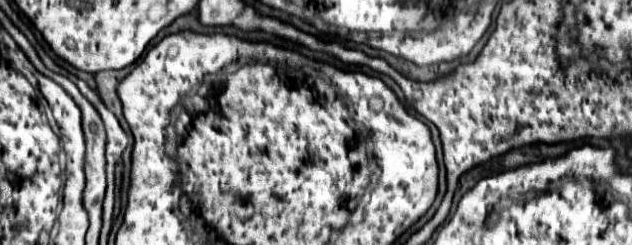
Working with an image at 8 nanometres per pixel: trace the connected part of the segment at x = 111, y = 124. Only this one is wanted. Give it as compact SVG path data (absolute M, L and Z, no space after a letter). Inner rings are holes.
M34 40L34 46L38 46L36 50L40 52L40 56L42 58L48 58L48 60L44 60L46 64L48 64L48 68L50 70L54 70L54 72L60 72L60 74L64 74L64 76L68 76L78 88L80 88L80 92L94 104L94 108L100 112L100 116L102 116L102 120L104 120L104 126L106 126L106 134L108 134L108 144L106 144L106 160L108 160L108 164L106 164L106 172L108 172L108 188L106 188L106 198L104 198L104 210L108 210L108 206L114 206L114 168L116 168L116 164L122 160L122 154L124 154L124 150L126 150L126 146L128 146L128 134L124 132L124 128L120 126L120 122L118 122L118 118L104 106L104 102L100 100L100 96L94 92L94 90L90 90L90 86L84 82L84 80L80 80L80 78L76 78L76 76L72 76L70 72L66 72L64 68L60 68L58 64L54 64L52 62L52 58L42 50L42 46L38 44L38 40Z

